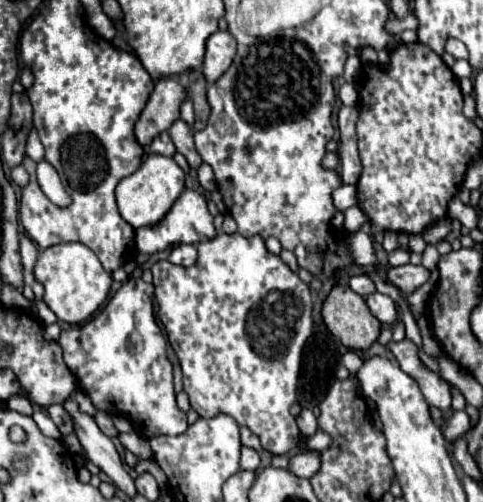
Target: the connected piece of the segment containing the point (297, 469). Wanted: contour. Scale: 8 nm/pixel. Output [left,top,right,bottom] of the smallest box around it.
[287,451,319,479]

